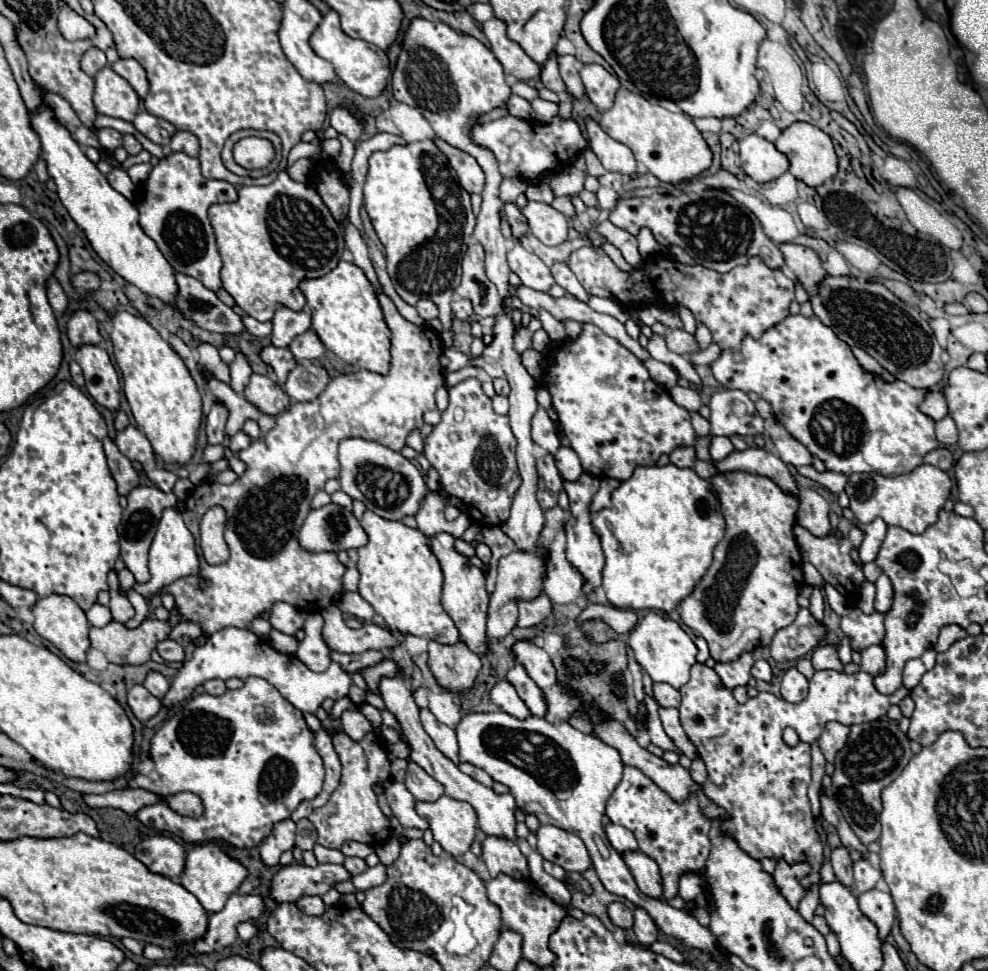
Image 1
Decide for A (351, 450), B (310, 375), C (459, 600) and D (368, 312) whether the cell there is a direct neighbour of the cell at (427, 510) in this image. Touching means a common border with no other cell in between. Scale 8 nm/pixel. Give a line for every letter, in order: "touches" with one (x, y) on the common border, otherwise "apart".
A: touches (419, 503)
B: apart
C: touches (443, 531)
D: apart

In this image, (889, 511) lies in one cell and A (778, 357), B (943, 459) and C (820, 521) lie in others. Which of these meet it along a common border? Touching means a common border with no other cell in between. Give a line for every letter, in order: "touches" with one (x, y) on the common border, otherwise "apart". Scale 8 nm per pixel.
A: touches (884, 475)
B: touches (936, 467)
C: apart

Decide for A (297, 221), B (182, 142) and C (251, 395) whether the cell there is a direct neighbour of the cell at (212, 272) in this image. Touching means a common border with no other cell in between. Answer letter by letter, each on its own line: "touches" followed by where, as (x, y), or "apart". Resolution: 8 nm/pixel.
A: touches (214, 233)
B: touches (184, 152)
C: apart

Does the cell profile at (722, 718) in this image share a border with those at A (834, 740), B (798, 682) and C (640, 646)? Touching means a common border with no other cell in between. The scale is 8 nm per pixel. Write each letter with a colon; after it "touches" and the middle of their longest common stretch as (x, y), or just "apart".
A: touches (832, 721)
B: touches (801, 700)
C: touches (689, 676)

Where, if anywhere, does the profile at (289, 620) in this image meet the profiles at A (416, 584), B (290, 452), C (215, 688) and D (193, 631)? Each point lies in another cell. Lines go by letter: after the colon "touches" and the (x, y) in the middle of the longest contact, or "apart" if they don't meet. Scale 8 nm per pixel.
A: apart
B: touches (290, 604)
C: apart
D: apart

